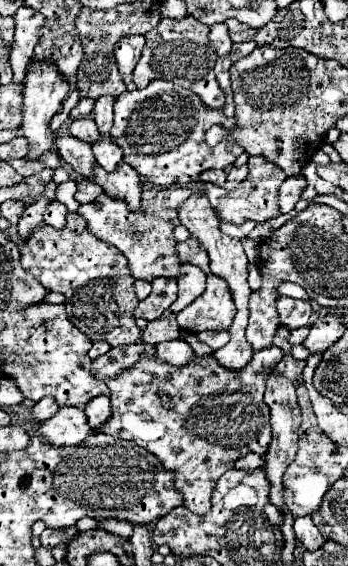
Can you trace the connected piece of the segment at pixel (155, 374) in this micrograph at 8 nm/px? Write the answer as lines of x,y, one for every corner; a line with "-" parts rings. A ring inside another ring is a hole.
269,346
265,350
255,352
249,368
239,372
223,368
213,356
201,356
201,358
197,356
185,366
173,366
161,358
143,358
123,376
105,380
111,390
109,394
111,418
99,428
93,428
93,432
127,438
139,444
141,448
147,448
163,462
167,470
175,472
175,488
179,488
185,496
183,506
195,514
209,512
211,492
219,476
229,468
233,468
235,460
243,458
245,454
255,452
263,456
267,452
267,446
271,442
271,424
269,424
267,404
263,402
263,388
265,388
267,368
273,368
279,360
281,360
281,350
277,346
-
159,390
165,390
171,396
173,400
171,410
163,408

